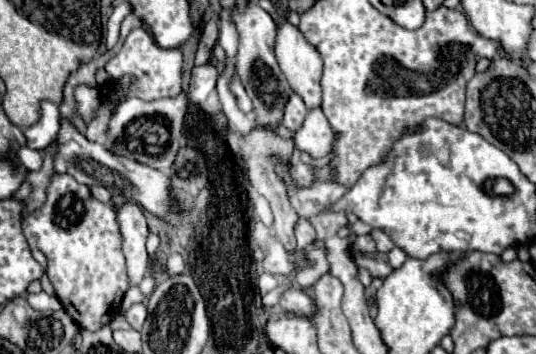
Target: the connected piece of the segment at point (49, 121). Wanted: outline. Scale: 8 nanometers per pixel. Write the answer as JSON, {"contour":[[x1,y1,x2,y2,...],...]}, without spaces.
{"contour":[[41,101,41,119,23,129,23,133,27,135,27,147,31,149,45,149,49,143,55,141,57,133,59,133,59,107,53,101]]}

